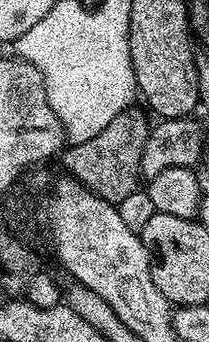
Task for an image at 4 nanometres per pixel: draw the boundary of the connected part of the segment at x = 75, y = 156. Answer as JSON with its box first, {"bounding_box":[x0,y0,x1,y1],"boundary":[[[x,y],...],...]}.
{"bounding_box":[59,109,150,205],"boundary":[[[130,109],[117,115],[103,133],[95,133],[91,141],[74,143],[66,146],[60,152],[59,160],[66,167],[68,174],[78,183],[85,184],[90,191],[94,191],[99,197],[103,197],[114,205],[121,203],[127,193],[138,190],[142,182],[140,158],[143,155],[143,147],[147,142],[150,121],[145,120],[144,110]]]}

